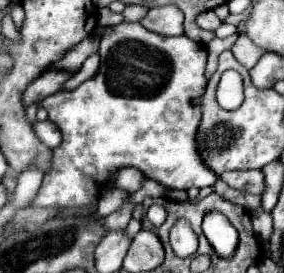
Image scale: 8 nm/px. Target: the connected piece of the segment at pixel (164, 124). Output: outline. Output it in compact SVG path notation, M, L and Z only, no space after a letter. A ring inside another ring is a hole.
M120 23L112 27L112 33L100 39L98 73L74 91L58 91L42 101L48 119L56 123L62 133L62 143L52 149L50 169L44 173L42 187L30 207L54 209L52 219L64 219L66 209L88 209L94 213L100 191L110 185L110 179L122 167L136 167L148 179L172 189L212 187L220 177L200 157L196 133L202 109L194 103L206 89L206 57L206 47L186 39L186 35L162 37L144 29L140 23Z

